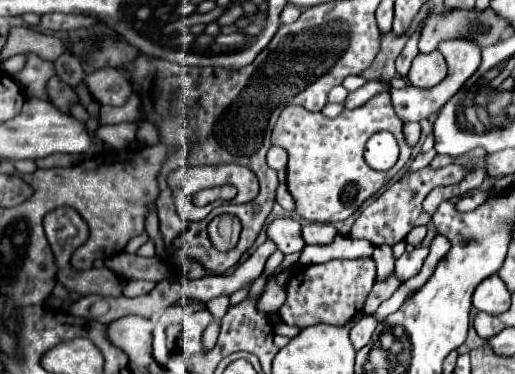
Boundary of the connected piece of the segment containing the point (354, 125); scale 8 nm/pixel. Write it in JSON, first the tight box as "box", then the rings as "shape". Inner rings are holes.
{"box":[272,92,412,224],"shape":[[[380,92],[374,98],[370,98],[364,106],[358,106],[354,110],[344,110],[340,116],[336,118],[326,118],[322,112],[308,112],[302,106],[286,106],[272,130],[272,144],[280,146],[288,152],[288,190],[296,200],[296,212],[306,218],[308,222],[320,222],[320,224],[332,224],[332,222],[342,222],[348,216],[352,216],[368,198],[372,198],[380,188],[384,188],[384,184],[388,184],[410,160],[412,148],[408,148],[408,144],[404,142],[402,136],[402,120],[396,116],[392,102],[390,102],[390,94],[388,92]],[[380,130],[388,130],[394,134],[398,146],[400,146],[400,158],[396,162],[396,166],[388,172],[374,172],[372,168],[366,168],[364,164],[364,144],[366,140],[380,132]]]}

